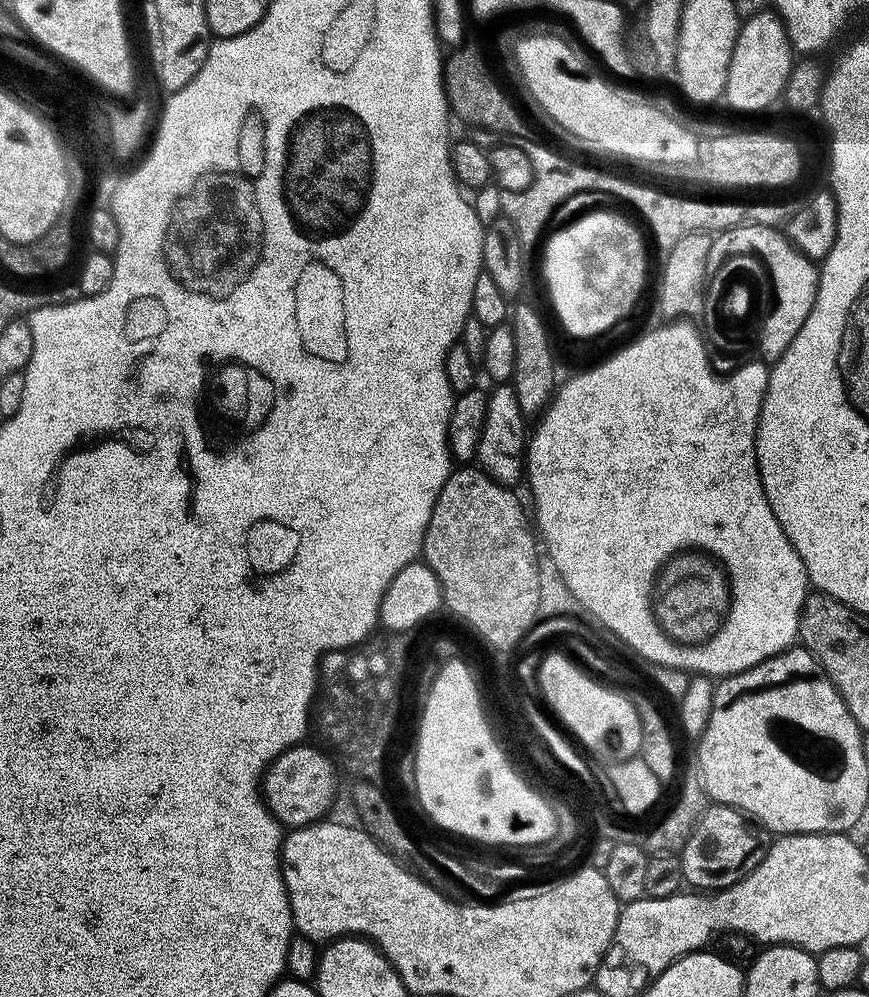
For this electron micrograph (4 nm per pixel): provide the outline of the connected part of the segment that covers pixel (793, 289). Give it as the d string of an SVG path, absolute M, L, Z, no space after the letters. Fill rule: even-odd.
M734 226L712 236L709 258L712 262L723 262L731 256L755 256L761 261L770 277L770 292L774 303L758 328L759 359L775 362L786 354L786 346L794 342L794 334L802 330L802 322L810 318L810 310L816 301L820 285L820 269L817 261L806 258L806 254L792 245L791 240L780 228L770 226Z

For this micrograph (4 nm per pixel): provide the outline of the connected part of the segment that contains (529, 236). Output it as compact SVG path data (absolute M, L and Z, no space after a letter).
M540 143L537 148L528 148L532 152L532 160L536 160L536 184L532 184L532 192L524 192L524 196L502 191L502 211L503 219L509 220L518 234L520 247L531 250L535 244L539 245L542 236L536 233L536 228L545 231L547 220L556 212L556 207L563 200L568 200L571 196L576 196L579 192L608 192L609 197L616 198L618 193L624 192L624 178L617 176L607 176L604 172L599 172L596 168L587 168L584 164L575 164L572 160L567 160L564 156L559 156L556 150L547 147L544 152L540 152L543 147Z

